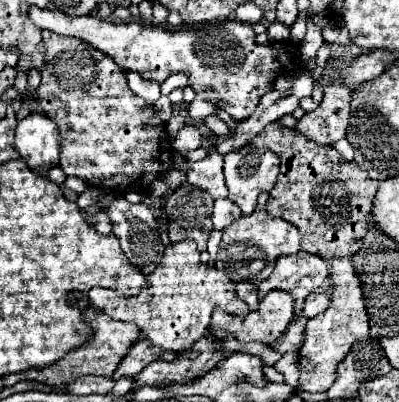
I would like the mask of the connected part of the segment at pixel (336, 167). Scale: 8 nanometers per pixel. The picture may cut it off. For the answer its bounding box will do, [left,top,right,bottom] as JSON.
[245,122,379,260]

